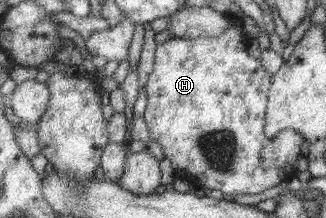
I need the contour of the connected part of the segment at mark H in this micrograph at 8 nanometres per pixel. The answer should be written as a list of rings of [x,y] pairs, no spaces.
[[[230,17],[230,19],[231,25],[229,25],[229,29],[225,29],[225,33],[221,37],[215,37],[213,39],[199,38],[196,40],[170,37],[164,43],[158,43],[154,54],[154,69],[149,74],[147,85],[145,86],[145,90],[147,91],[147,108],[144,112],[144,119],[149,129],[150,137],[161,146],[163,154],[165,154],[164,158],[171,160],[173,168],[178,170],[177,178],[188,180],[189,183],[201,187],[204,190],[208,188],[209,190],[221,190],[224,195],[227,194],[227,196],[233,196],[239,199],[241,194],[259,194],[263,190],[287,182],[296,174],[293,164],[302,155],[305,155],[306,142],[296,130],[287,128],[282,130],[281,133],[276,134],[273,138],[269,138],[264,133],[264,124],[266,121],[265,102],[269,100],[267,99],[267,90],[270,90],[269,86],[272,86],[273,74],[263,70],[259,59],[253,60],[247,54],[247,46],[241,44],[241,42],[247,42],[249,38],[241,30],[241,20],[237,20],[237,17]]]

